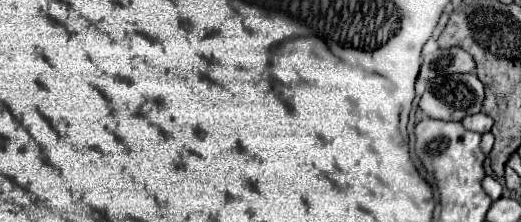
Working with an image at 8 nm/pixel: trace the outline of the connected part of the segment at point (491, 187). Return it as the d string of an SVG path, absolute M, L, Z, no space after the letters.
M493 176L483 178L483 188L491 198L501 198L501 194L503 194L503 186Z

